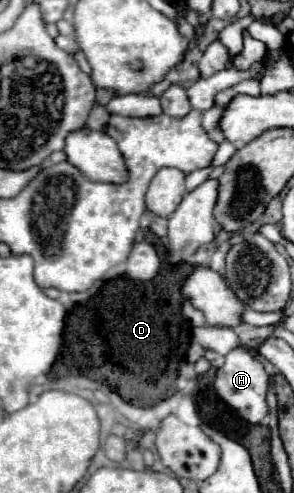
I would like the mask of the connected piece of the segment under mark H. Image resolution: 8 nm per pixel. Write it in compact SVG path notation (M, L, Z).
M240 344L238 348L226 354L226 364L218 368L216 382L214 382L216 394L228 406L232 406L244 420L254 422L254 424L258 424L268 414L268 404L266 404L268 386L270 386L270 376L266 374L262 362L254 356L254 350L246 344Z

